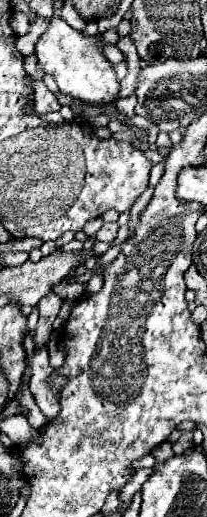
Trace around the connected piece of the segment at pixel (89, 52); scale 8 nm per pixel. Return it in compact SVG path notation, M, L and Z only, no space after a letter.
M59 16L51 18L49 28L37 40L35 56L39 60L39 70L47 76L53 76L63 94L81 98L85 102L113 102L117 98L119 92L117 76L113 72L111 62L97 46L96 36L83 36Z

